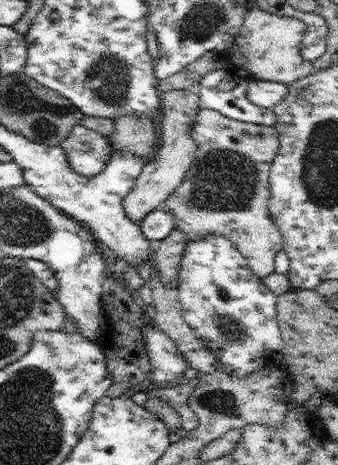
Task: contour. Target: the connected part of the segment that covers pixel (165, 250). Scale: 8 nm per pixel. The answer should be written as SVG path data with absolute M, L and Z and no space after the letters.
M175 228L168 237L153 246L155 248L153 263L158 264L158 272L164 286L179 288L178 275L180 275L181 261L187 248L184 232Z

